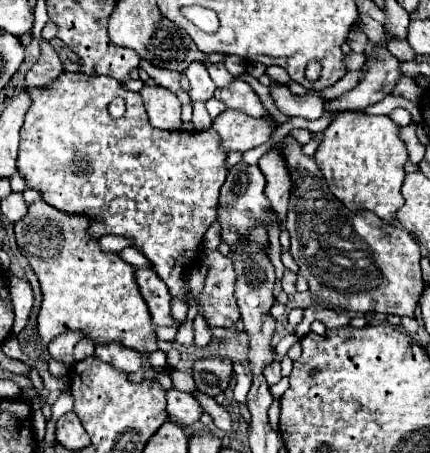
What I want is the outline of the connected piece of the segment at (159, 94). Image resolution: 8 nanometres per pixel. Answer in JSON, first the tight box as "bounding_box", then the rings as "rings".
{"bounding_box":[141,85,181,131],"rings":[[[145,85],[141,91],[149,123],[157,129],[167,129],[167,131],[177,131],[181,129],[181,103],[175,93],[171,93],[165,87],[149,87]]]}

